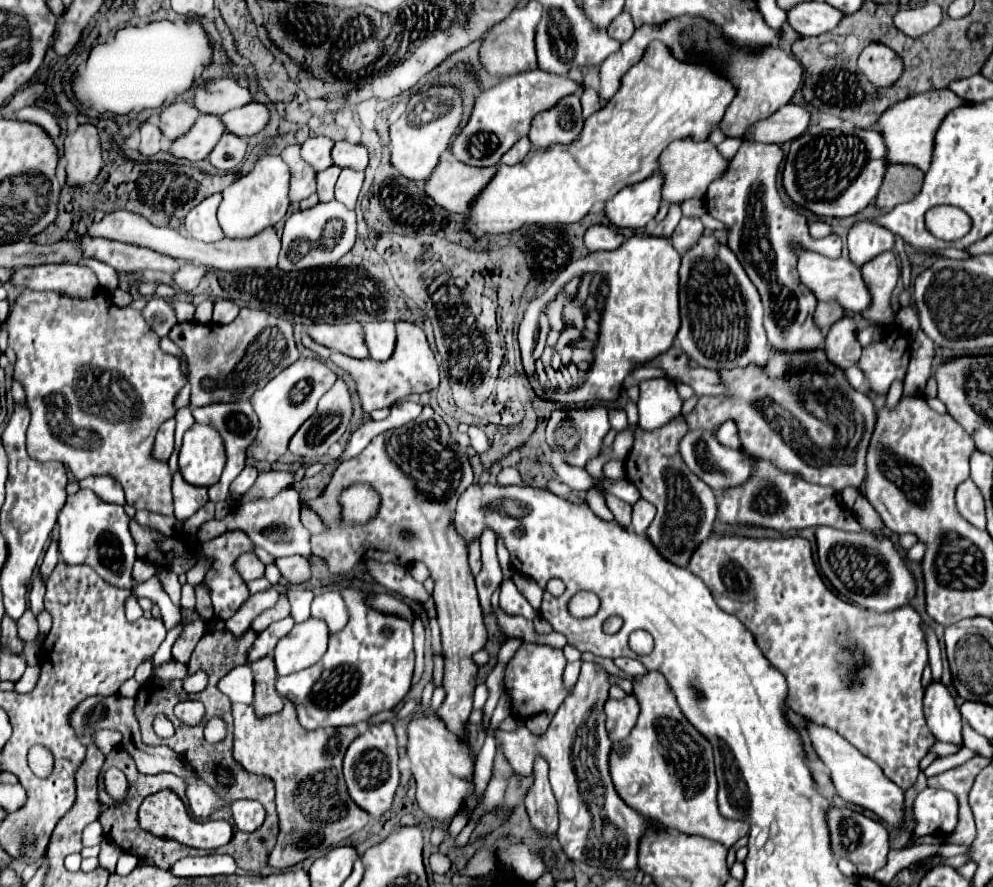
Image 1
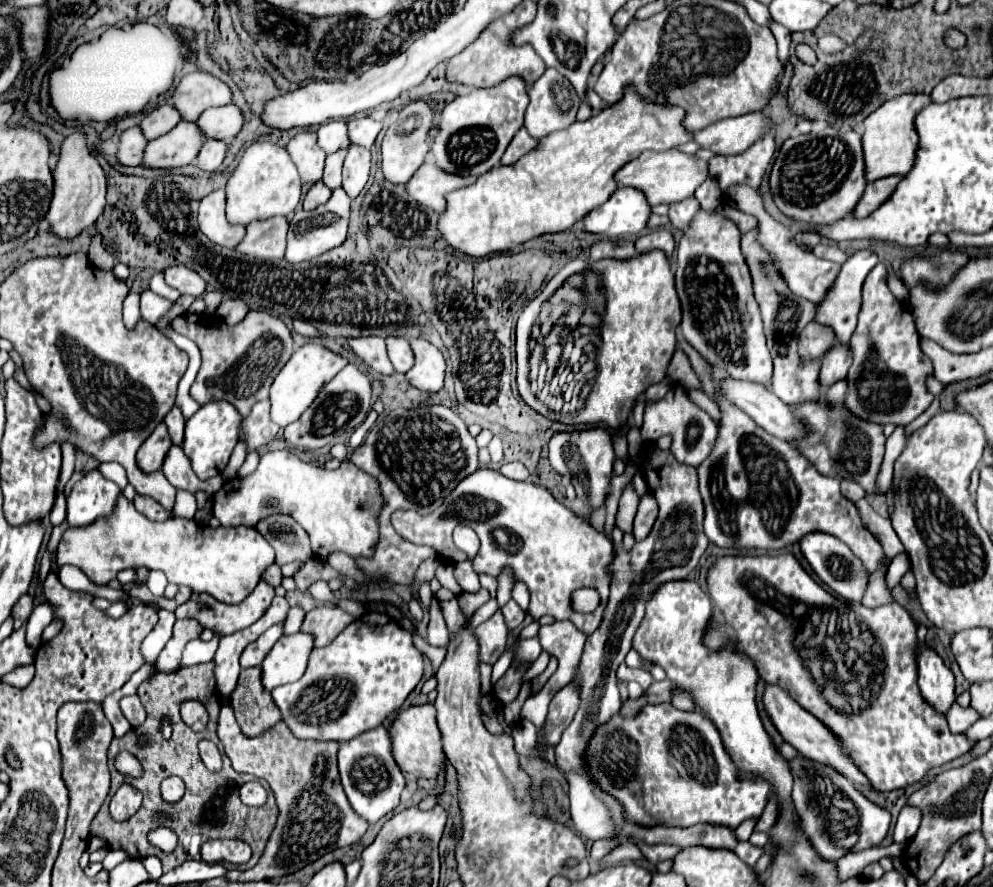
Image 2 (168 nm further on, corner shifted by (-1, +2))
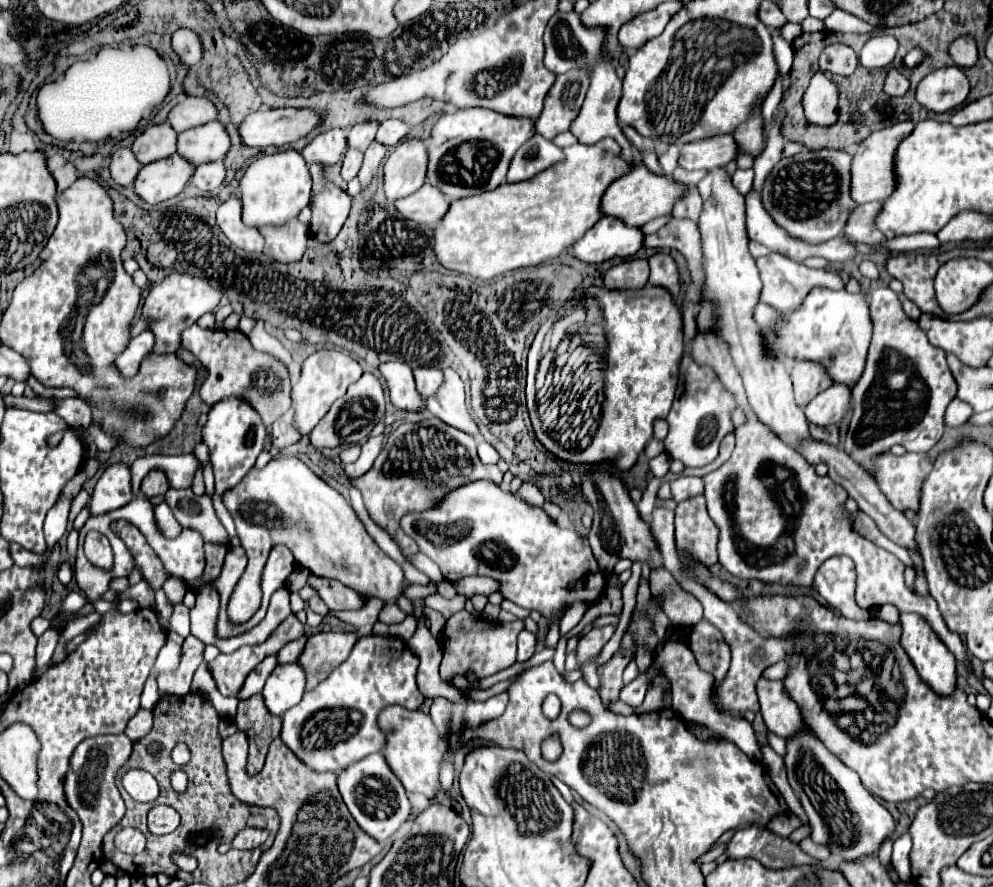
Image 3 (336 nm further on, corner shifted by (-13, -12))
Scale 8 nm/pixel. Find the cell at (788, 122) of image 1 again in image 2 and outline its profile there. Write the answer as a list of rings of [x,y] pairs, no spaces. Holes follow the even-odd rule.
[[[753,112],[737,118],[725,118],[699,132],[693,132],[693,142],[697,142],[699,148],[711,150],[713,154],[731,156],[745,152],[745,148],[749,148],[749,144],[753,144],[761,132],[769,128],[769,118],[765,118],[761,112]]]

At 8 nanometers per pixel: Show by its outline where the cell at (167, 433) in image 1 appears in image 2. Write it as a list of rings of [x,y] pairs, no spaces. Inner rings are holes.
[[[159,424],[153,434],[141,444],[139,452],[137,452],[137,466],[143,470],[143,472],[155,472],[155,470],[161,470],[161,464],[163,464],[163,458],[165,458],[165,452],[169,450],[171,446],[171,438],[167,434],[167,428],[165,424]]]

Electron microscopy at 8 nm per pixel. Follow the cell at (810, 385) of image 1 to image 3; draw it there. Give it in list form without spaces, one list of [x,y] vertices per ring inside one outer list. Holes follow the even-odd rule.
[[[891,452],[877,458],[877,470],[869,474],[875,478],[879,490],[889,498],[895,510],[915,510],[919,508],[919,492],[925,478],[925,454],[907,452],[907,456],[893,456]]]

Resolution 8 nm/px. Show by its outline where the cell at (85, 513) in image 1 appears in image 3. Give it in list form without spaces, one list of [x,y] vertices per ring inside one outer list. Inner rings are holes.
[[[113,464],[105,468],[97,486],[93,490],[89,512],[91,516],[101,516],[111,510],[117,510],[133,500],[129,484],[129,468],[125,464]]]

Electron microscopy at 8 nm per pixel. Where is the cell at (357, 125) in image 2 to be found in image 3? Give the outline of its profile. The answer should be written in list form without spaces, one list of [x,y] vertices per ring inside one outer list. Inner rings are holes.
[[[385,120],[379,124],[377,138],[385,148],[393,148],[401,138],[405,138],[409,132],[409,126],[401,120]]]

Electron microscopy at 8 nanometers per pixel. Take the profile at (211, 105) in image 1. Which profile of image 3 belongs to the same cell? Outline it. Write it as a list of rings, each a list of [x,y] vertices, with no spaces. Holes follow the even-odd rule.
[[[187,96],[169,112],[169,122],[177,132],[217,120],[217,106],[205,96]]]

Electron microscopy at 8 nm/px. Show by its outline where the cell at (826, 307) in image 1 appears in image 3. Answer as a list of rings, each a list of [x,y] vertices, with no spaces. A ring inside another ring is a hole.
[[[797,360],[793,366],[793,390],[795,402],[799,406],[807,406],[819,392],[823,392],[833,380],[825,374],[825,366],[817,366],[817,362]]]

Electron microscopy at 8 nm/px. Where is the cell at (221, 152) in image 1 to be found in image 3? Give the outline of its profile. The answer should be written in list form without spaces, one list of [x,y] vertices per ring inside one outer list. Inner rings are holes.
[[[221,160],[197,166],[193,176],[193,184],[205,192],[213,192],[223,184],[223,180],[225,180],[225,164]]]

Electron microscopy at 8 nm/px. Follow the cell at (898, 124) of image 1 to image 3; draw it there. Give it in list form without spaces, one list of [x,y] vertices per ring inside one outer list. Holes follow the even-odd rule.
[[[913,120],[897,122],[889,128],[873,132],[869,138],[865,138],[861,142],[861,148],[855,154],[853,166],[851,166],[851,196],[857,204],[865,204],[865,202],[873,202],[873,200],[883,202],[885,198],[889,198],[889,194],[893,194],[893,190],[897,188],[895,166],[893,166],[895,150],[901,144],[901,140],[913,132],[913,128],[915,128]]]

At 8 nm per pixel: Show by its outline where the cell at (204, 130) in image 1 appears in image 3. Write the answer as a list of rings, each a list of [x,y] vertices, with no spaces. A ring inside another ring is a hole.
[[[173,154],[169,158],[161,158],[157,162],[151,162],[149,166],[143,166],[133,186],[145,202],[159,204],[177,196],[187,186],[189,178],[193,178],[195,168],[197,166],[185,162],[185,158],[181,158],[179,154]]]

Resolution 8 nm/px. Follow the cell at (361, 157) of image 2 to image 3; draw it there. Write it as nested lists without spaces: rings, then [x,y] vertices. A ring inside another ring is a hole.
[[[371,142],[371,146],[365,150],[365,160],[363,160],[363,166],[361,166],[359,174],[357,174],[363,190],[367,190],[367,188],[369,188],[371,178],[373,178],[375,170],[379,168],[381,160],[385,158],[385,154],[387,154],[387,148],[385,148],[385,146],[381,146],[379,142]]]

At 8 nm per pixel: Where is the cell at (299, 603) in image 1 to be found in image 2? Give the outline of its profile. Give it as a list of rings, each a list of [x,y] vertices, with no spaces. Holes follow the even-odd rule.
[[[299,606],[291,608],[289,614],[287,614],[287,618],[285,618],[285,624],[283,624],[283,634],[295,634],[301,628],[303,618],[305,618],[303,608],[299,608]]]

